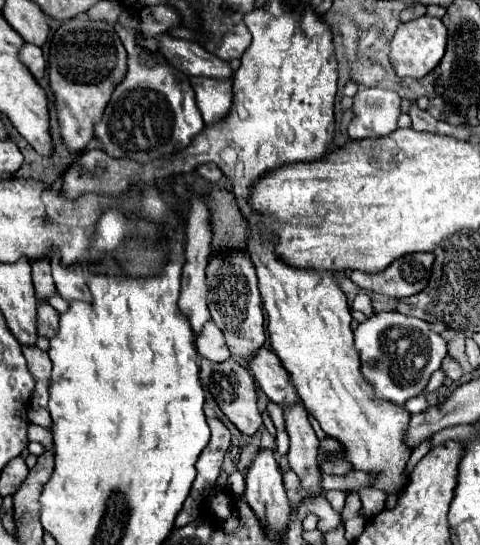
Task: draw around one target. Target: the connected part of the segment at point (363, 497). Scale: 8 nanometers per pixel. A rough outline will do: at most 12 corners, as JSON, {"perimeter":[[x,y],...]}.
{"perimeter":[[364,487],[358,491],[366,519],[384,509],[386,493]]}

